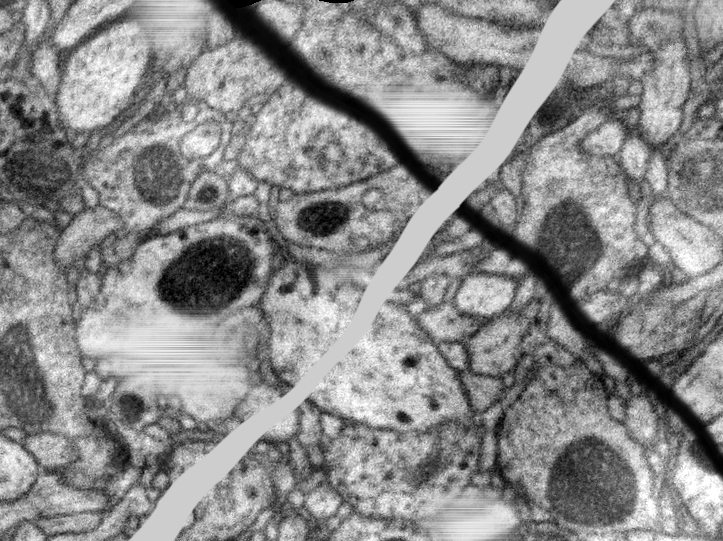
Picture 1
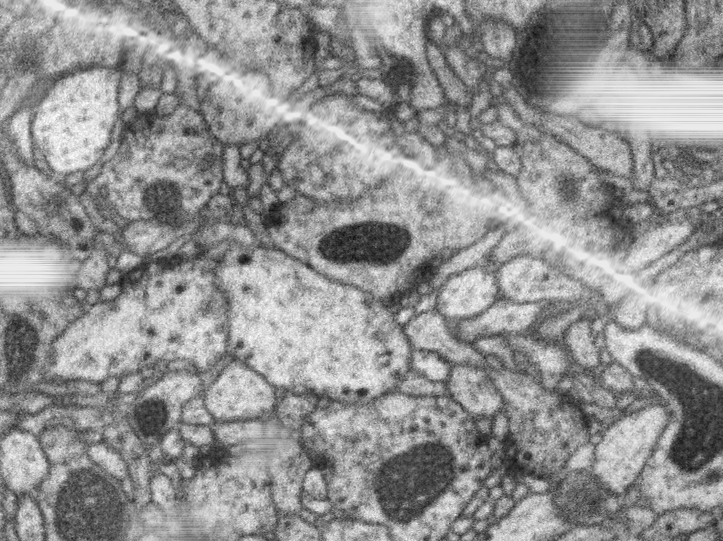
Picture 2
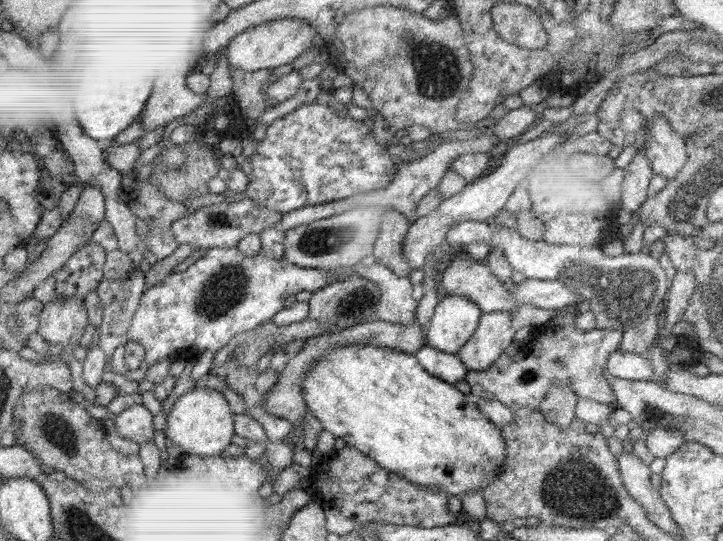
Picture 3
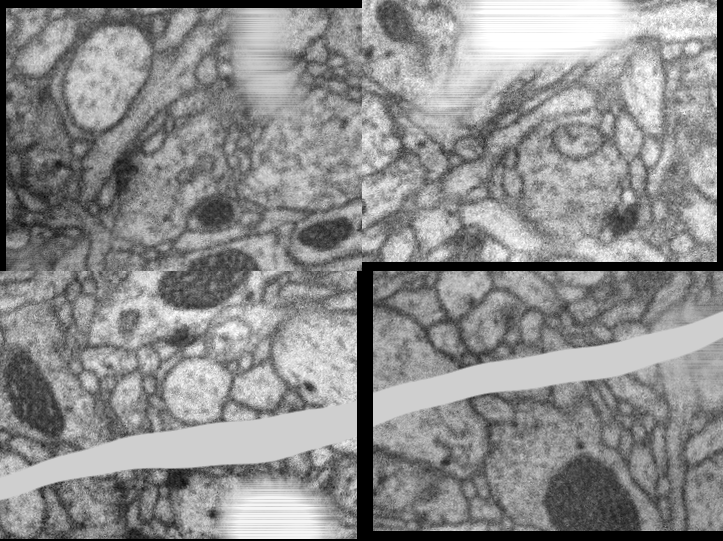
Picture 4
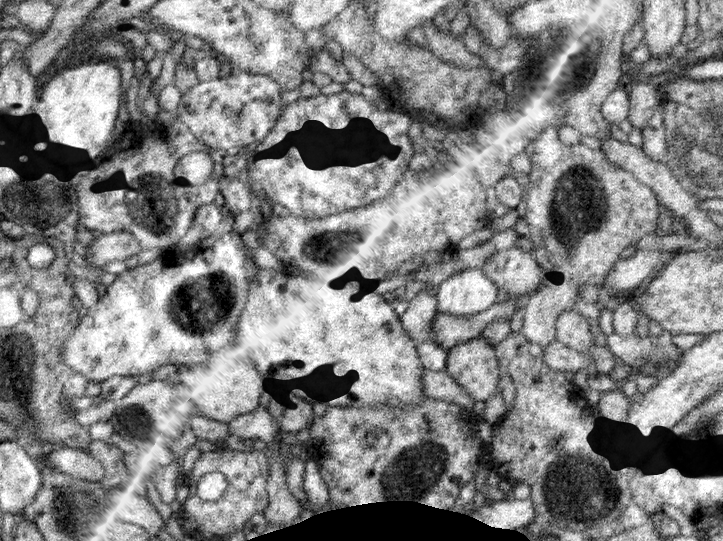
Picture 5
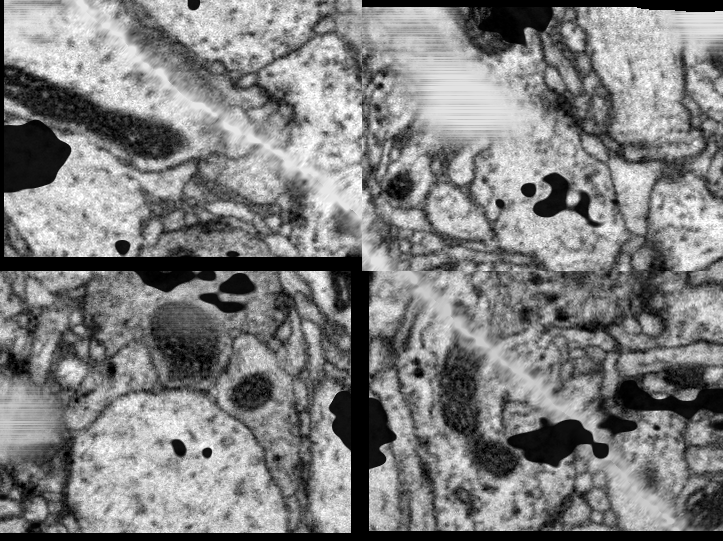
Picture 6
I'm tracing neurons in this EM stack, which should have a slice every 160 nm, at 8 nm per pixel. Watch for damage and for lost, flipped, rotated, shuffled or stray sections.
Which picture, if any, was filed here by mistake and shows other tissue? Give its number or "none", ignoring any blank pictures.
6

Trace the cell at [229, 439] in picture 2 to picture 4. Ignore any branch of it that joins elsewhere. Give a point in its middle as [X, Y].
[260, 388]

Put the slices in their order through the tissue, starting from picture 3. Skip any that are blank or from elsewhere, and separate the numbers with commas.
3, 4, 1, 5, 2

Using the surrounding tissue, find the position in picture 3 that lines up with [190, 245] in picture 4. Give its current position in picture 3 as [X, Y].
[188, 253]

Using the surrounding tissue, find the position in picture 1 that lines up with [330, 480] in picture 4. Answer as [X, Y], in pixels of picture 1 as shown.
[346, 460]

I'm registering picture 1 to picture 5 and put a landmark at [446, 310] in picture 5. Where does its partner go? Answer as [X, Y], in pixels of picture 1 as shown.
[465, 304]

